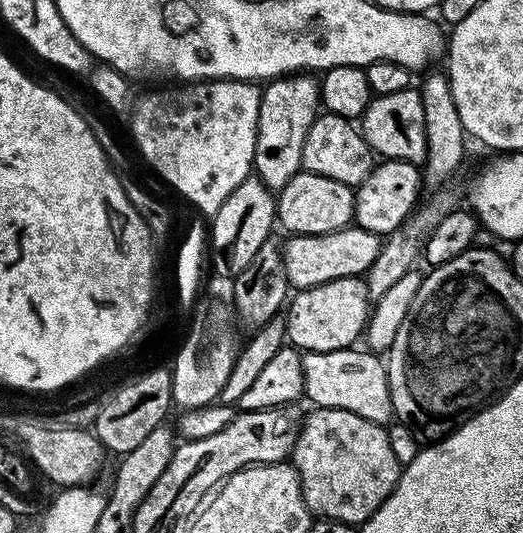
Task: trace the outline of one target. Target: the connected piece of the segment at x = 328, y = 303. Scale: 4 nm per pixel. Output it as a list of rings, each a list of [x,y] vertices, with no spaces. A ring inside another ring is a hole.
[[[346,277],[300,289],[289,301],[285,313],[286,340],[306,353],[341,351],[352,348],[364,336],[373,298],[363,277]],[[291,307],[291,310],[289,310]]]

